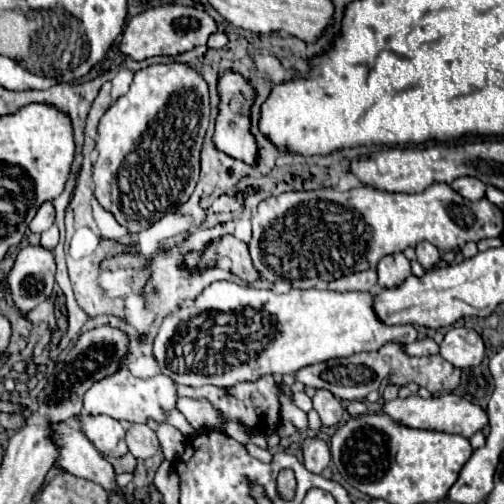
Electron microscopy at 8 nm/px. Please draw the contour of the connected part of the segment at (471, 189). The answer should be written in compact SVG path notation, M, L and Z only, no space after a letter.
M460 177L452 181L452 189L470 201L480 201L484 197L486 185L476 177Z

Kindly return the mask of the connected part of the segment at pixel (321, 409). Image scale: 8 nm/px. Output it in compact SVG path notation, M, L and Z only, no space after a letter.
M318 389L312 401L314 401L314 409L318 411L318 415L320 415L324 427L334 427L334 425L338 425L338 423L342 421L344 405L342 405L342 401L336 399L330 391Z

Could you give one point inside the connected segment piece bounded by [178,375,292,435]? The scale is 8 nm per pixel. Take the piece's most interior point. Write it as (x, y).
(250, 402)

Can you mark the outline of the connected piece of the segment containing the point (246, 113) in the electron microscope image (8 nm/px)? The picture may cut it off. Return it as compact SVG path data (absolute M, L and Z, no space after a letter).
M224 71L222 77L218 77L218 115L216 115L216 127L214 127L214 135L212 135L212 143L220 153L226 153L238 161L244 161L250 167L258 165L258 143L256 137L250 131L250 107L256 101L256 89L248 83L248 79L244 75L240 75L238 71Z

